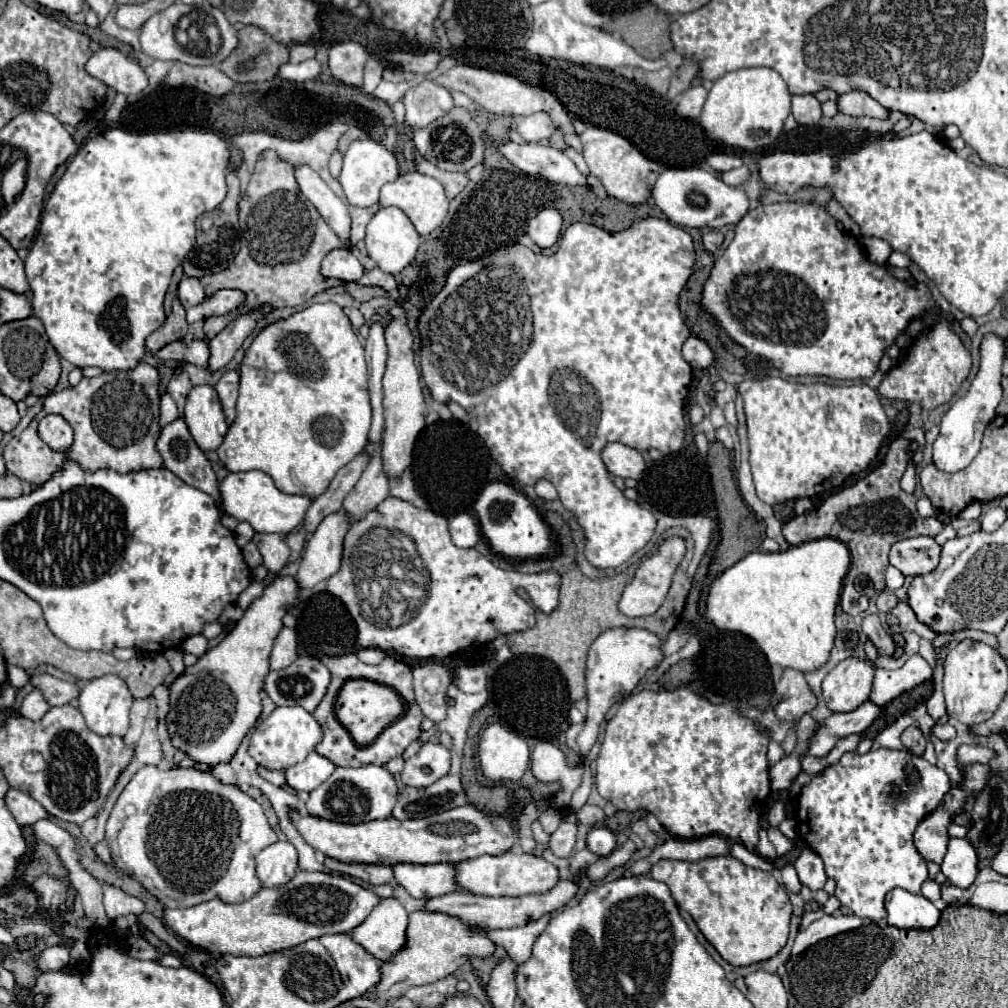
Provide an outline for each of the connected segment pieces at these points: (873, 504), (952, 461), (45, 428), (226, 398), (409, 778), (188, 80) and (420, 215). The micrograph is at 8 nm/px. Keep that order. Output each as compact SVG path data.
M895 440L883 460L883 464L873 470L871 474L867 474L865 478L857 480L857 482L843 489L839 489L832 493L817 510L811 510L807 514L795 516L789 522L783 524L783 536L791 546L809 542L809 540L817 540L817 538L837 538L843 544L847 544L849 552L851 552L851 566L849 572L845 576L845 584L843 584L843 592L841 592L841 608L843 612L857 616L863 614L869 608L869 600L865 596L861 596L855 586L853 580L859 574L867 574L873 582L875 590L883 590L885 588L885 568L889 566L887 554L889 548L905 538L913 538L913 536L937 536L945 524L937 518L921 518L919 512L915 510L915 494L907 494L901 490L899 480L905 472L907 460L909 460L909 452L907 452L909 440Z
M989 332L983 336L981 342L981 362L979 372L971 380L965 396L951 404L951 408L943 414L939 436L933 442L933 462L943 472L957 472L971 464L971 460L977 456L983 430L989 426L989 422L995 418L995 410L1001 402L1001 368L1005 358L1005 342L995 332Z
M45 416L39 422L39 438L55 452L63 452L73 442L73 430L63 416Z
M239 368L227 370L221 376L221 380L217 382L215 388L217 388L217 394L221 398L227 422L231 424L233 418L235 418L235 402L237 402L237 396L239 396Z
M425 742L401 770L401 782L413 788L427 788L449 774L451 752L439 742Z
M183 62L173 64L165 82L169 86L195 86L211 96L223 96L235 86L235 82L215 66L189 66Z
M407 172L407 174L401 174L397 180L387 182L381 188L379 206L397 206L397 208L401 208L409 216L409 220L413 222L415 230L421 236L427 236L435 228L439 228L441 222L445 220L447 210L449 210L449 200L445 196L445 190L443 190L443 184L441 182L437 182L431 176L419 174L419 172Z

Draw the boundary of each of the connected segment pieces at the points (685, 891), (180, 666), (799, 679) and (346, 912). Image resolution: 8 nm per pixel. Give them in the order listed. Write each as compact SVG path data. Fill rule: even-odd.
M717 856L705 858L699 862L681 862L681 860L659 860L651 868L651 878L665 882L675 898L679 910L691 914L703 936L715 950L721 954L725 962L731 966L751 966L757 962L765 962L773 958L787 942L789 936L789 920L793 914L789 896L785 886L781 886L769 872L745 866L733 856Z
M167 650L167 652L163 652L163 656L169 660L169 664L171 664L171 668L173 668L173 674L175 674L175 676L181 676L183 670L185 670L183 656L181 656L177 650Z
M785 668L775 684L775 690L783 694L783 700L775 706L775 712L781 720L793 720L795 716L803 716L817 704L817 698L807 688L807 682L799 670Z
M297 872L289 884L277 888L261 888L251 900L241 904L227 904L219 898L191 906L191 908L165 908L165 922L191 944L219 954L235 954L235 956L263 956L269 952L289 950L297 944L303 944L311 938L321 938L327 934L351 934L355 926L359 926L371 910L379 904L379 896L373 890L367 890L341 874L329 872Z

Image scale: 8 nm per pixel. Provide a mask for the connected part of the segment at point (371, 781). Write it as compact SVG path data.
M361 766L361 768L337 768L327 782L315 788L307 798L307 814L325 818L331 822L361 824L371 820L383 820L391 816L391 810L397 802L395 778L383 766Z

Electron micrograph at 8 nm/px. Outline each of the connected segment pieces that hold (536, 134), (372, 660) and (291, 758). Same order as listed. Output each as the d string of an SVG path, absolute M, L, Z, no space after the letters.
M535 112L531 116L525 116L519 120L519 126L517 126L517 132L527 142L547 140L555 130L557 126L551 122L551 116L547 112Z
M363 648L357 652L357 658L365 664L379 664L385 658L385 652L379 648Z
M281 706L275 708L269 718L265 718L261 724L253 728L249 740L249 754L259 766L271 770L287 770L289 766L305 760L305 756L315 750L321 738L323 738L321 726L307 710L303 710L301 706Z

